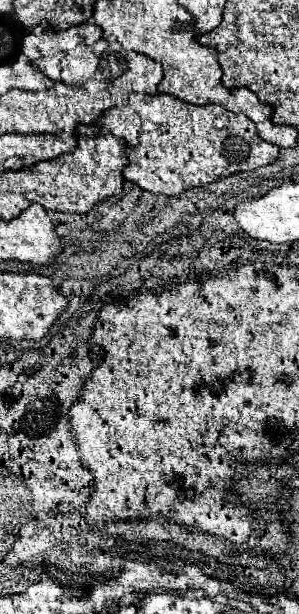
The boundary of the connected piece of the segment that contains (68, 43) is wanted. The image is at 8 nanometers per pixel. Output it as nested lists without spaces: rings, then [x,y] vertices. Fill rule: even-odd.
[[[90,20],[80,26],[72,26],[64,32],[48,30],[46,22],[36,26],[32,32],[26,32],[22,38],[22,54],[34,62],[42,74],[50,80],[60,78],[60,54],[72,50],[78,44],[94,44],[102,38],[102,30]]]

